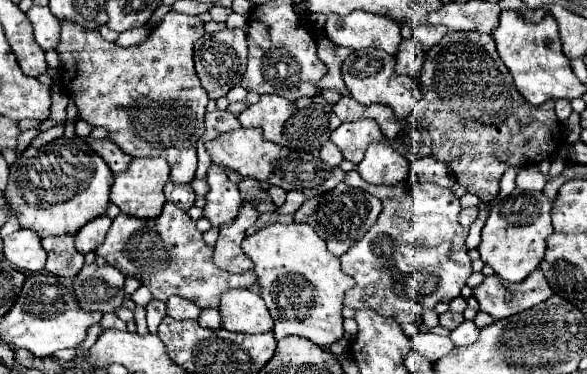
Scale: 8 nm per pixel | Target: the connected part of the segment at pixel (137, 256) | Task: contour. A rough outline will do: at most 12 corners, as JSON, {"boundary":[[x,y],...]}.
{"boundary":[[117,215],[95,251],[155,299],[219,307],[255,283],[213,265],[195,221]]}

